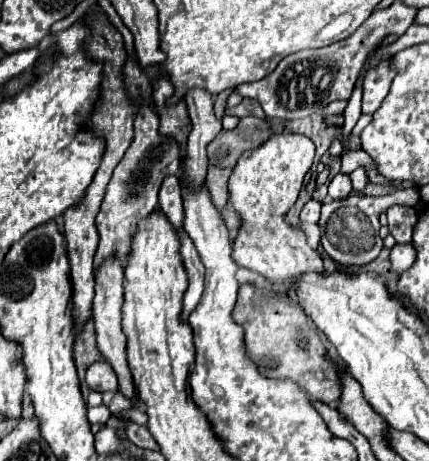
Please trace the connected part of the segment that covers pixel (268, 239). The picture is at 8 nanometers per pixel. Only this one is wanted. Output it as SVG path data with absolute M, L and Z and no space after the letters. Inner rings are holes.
M278 133L254 151L246 151L228 181L228 203L240 215L242 225L232 245L232 259L238 267L256 271L272 281L276 289L286 289L292 277L308 271L324 271L322 257L308 247L306 235L284 221L288 209L296 203L304 175L314 161L314 143L304 135Z

